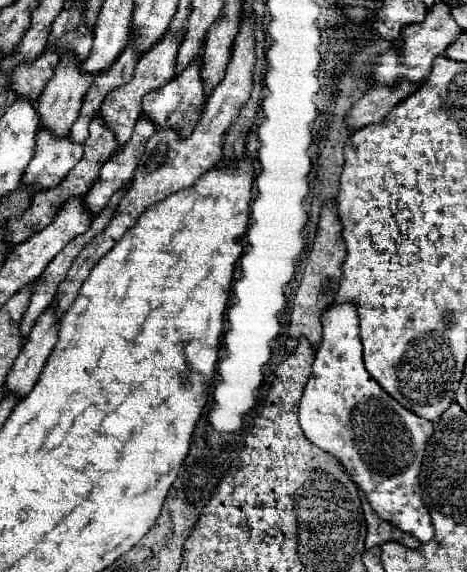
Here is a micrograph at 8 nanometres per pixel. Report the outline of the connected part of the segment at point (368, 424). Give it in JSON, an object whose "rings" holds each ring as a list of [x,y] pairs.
{"rings":[[[333,303],[323,311],[323,339],[317,347],[317,355],[313,361],[311,377],[303,389],[303,397],[299,403],[299,423],[305,437],[319,445],[323,451],[335,455],[345,471],[353,477],[353,481],[365,491],[371,507],[377,515],[401,531],[415,535],[421,543],[427,543],[433,537],[433,525],[429,511],[421,499],[419,487],[419,471],[425,455],[425,443],[431,437],[431,421],[411,413],[403,405],[399,405],[377,381],[367,373],[363,365],[363,345],[359,341],[359,317],[353,303]]]}

